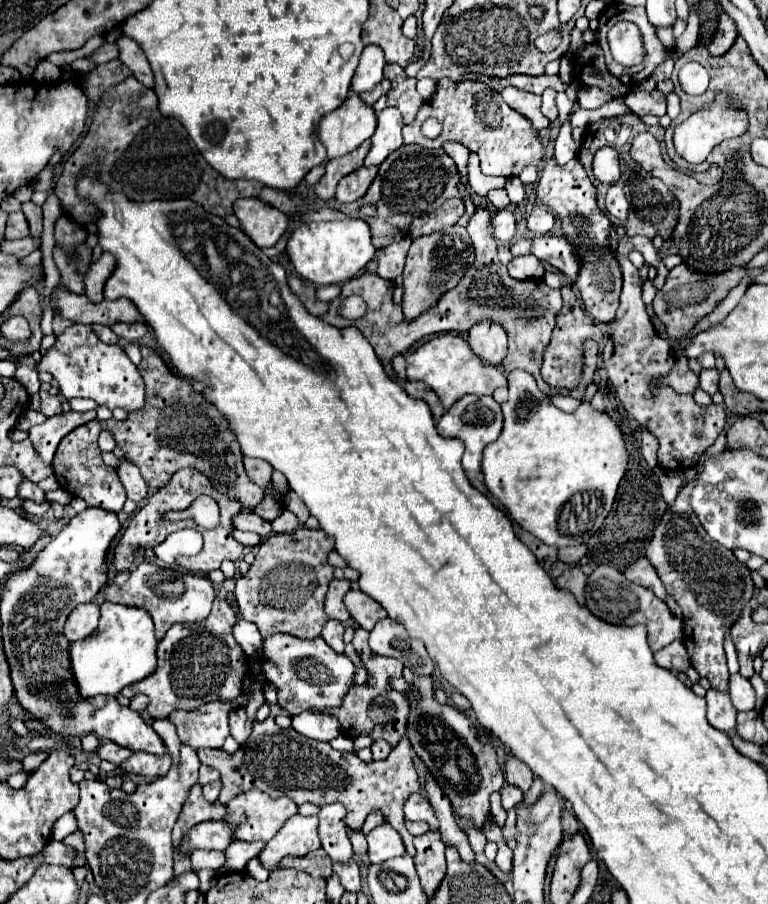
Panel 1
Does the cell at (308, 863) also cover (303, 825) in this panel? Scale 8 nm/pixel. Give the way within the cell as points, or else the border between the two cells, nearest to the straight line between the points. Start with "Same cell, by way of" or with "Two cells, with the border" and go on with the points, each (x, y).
Two cells, with the border (278, 868), (279, 862), (281, 862), (281, 860), (285, 858), (285, 856), (301, 857), (305, 856), (305, 854), (308, 854), (309, 852), (322, 848)

